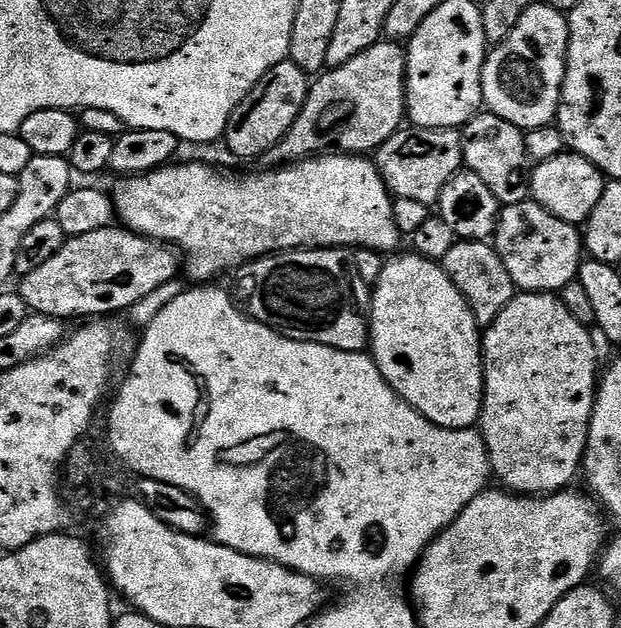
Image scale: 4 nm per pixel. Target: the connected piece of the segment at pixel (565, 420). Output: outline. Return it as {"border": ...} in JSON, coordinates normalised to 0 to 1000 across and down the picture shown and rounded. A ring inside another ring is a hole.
{"border":[[[837,463],[800,500],[792,516],[783,518],[775,535],[778,545],[778,661],[775,664],[775,686],[778,702],[784,707],[784,721],[791,731],[791,750],[800,760],[812,779],[818,783],[841,787],[844,790],[878,790],[890,783],[905,783],[913,771],[928,756],[934,756],[939,742],[939,725],[945,715],[945,693],[952,677],[952,661],[958,645],[961,623],[961,594],[968,578],[957,567],[955,546],[947,529],[947,518],[929,513],[916,494],[910,494],[905,476],[899,470],[884,465],[845,465]]]}

